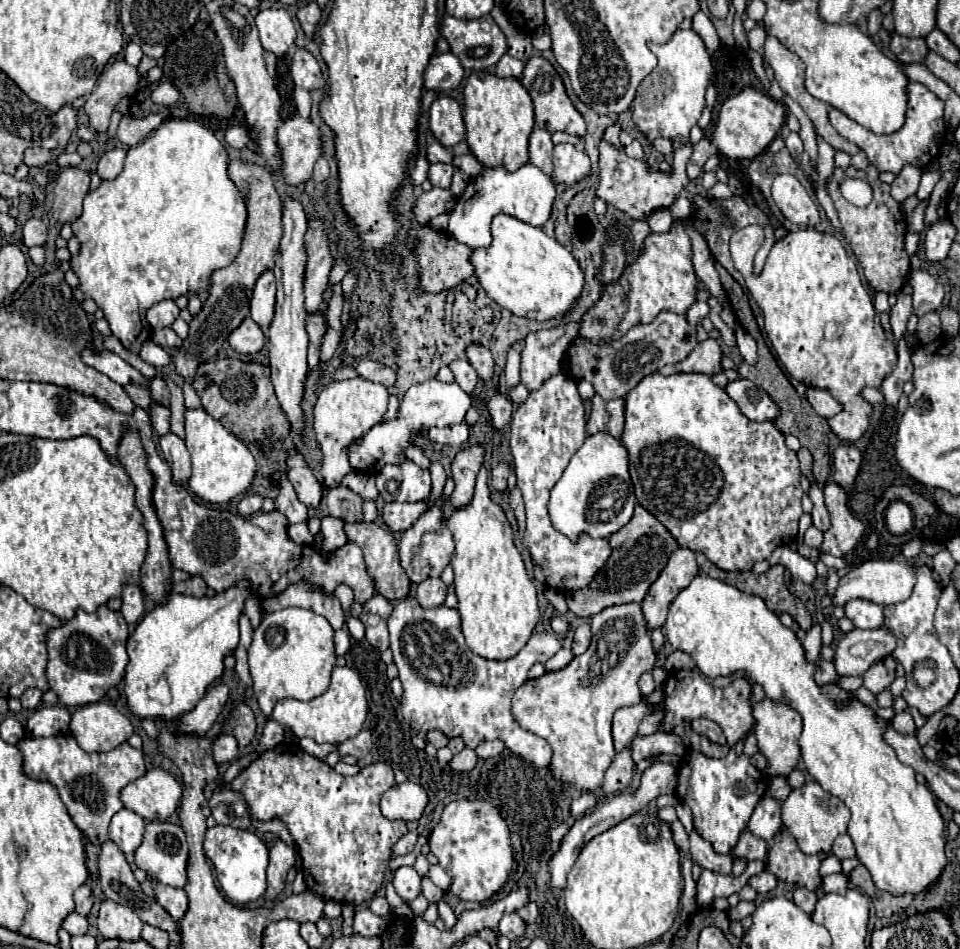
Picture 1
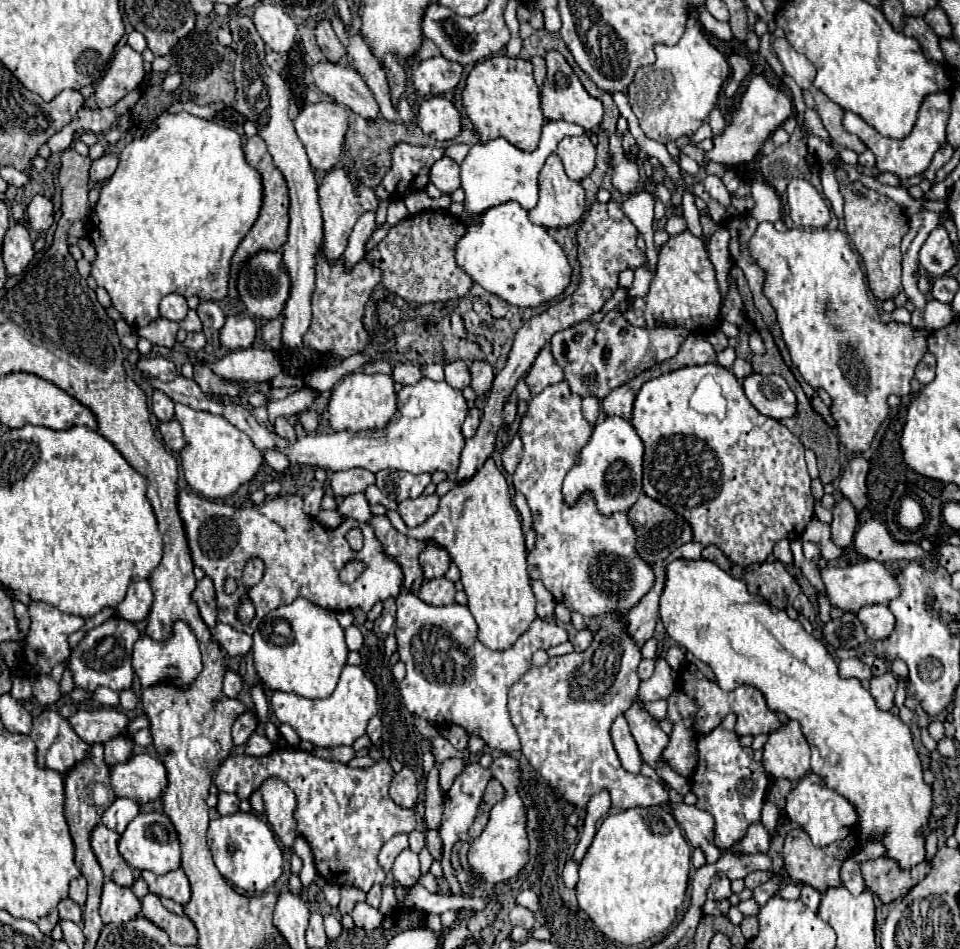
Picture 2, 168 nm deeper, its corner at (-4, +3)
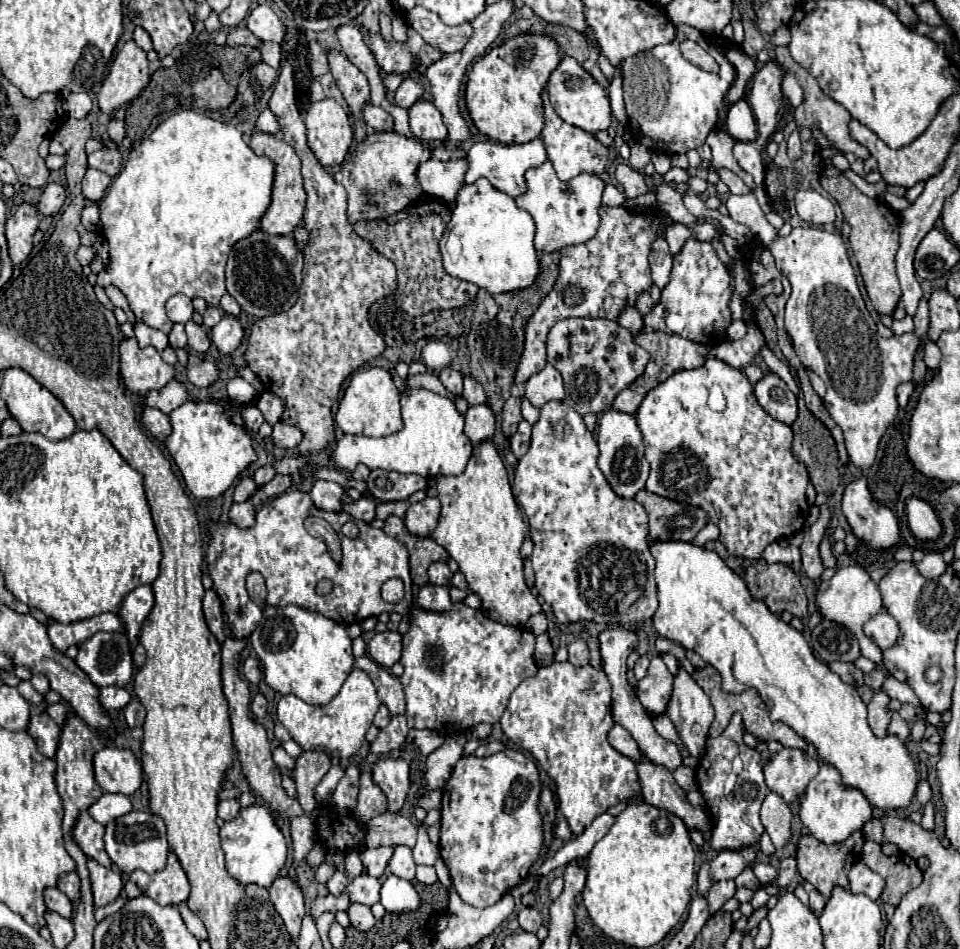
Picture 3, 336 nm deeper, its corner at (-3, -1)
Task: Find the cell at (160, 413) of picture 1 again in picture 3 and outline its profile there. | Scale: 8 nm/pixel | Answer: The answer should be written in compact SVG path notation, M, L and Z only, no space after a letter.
M172 380L172 384L166 384L162 390L150 392L146 398L146 404L164 414L170 414L174 408L178 408L186 400L188 400L188 394L186 394L184 384L178 380Z

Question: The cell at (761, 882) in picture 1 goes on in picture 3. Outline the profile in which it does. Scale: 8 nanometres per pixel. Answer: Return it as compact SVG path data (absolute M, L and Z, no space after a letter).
M746 868L740 876L736 876L734 882L736 882L736 886L746 886L746 888L750 888L750 890L758 890L758 888L762 886L762 884L756 880L756 876L754 876L754 872L752 872L750 868Z

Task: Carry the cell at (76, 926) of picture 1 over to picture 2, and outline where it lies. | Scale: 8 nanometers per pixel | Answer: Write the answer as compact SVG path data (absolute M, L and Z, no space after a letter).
M65 898L65 900L61 900L59 902L59 916L63 918L63 920L71 920L71 922L81 922L81 908L73 902L73 900L69 900L69 898Z

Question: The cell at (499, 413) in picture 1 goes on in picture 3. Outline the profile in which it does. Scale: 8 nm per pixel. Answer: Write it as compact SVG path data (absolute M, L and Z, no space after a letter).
M508 398L502 408L502 432L510 438L516 432L520 420L522 420L520 398Z

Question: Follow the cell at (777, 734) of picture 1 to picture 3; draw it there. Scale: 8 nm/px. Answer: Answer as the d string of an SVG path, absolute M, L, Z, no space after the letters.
M782 748L764 766L764 776L768 788L780 794L790 804L804 792L818 770L820 762L808 756L806 750Z

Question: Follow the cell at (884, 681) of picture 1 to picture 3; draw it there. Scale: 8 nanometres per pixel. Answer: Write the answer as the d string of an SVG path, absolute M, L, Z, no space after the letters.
M878 690L874 698L868 702L868 724L872 732L876 732L876 736L886 734L886 728L892 716L892 712L888 710L888 702L890 702L890 696L884 690Z

